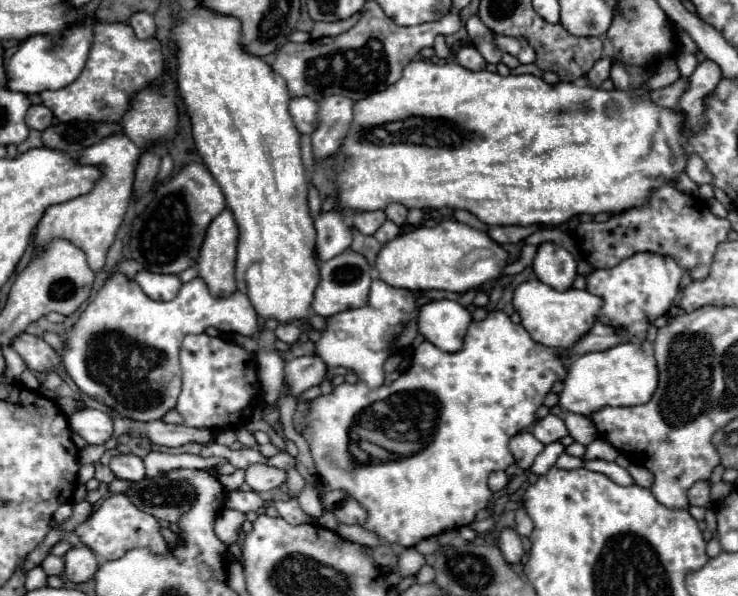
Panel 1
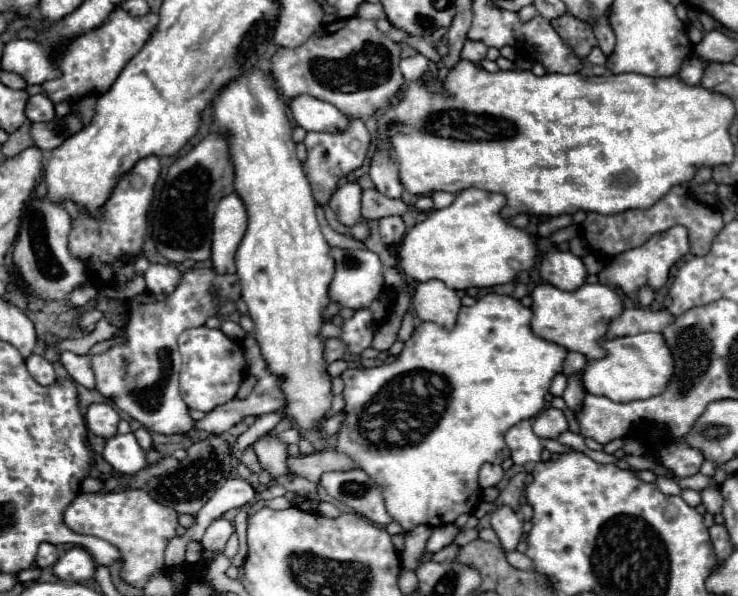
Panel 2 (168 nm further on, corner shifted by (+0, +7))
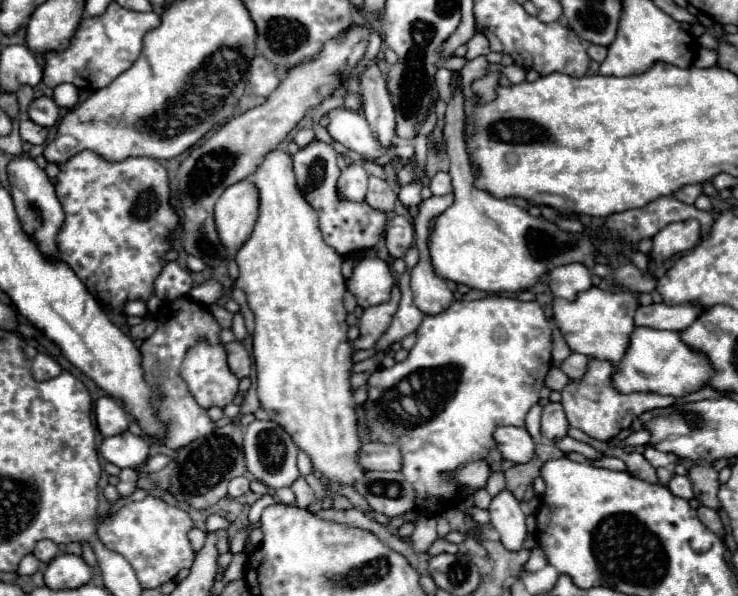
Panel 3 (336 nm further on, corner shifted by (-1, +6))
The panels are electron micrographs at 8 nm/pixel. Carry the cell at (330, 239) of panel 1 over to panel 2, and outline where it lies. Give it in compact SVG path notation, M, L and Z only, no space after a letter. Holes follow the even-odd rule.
M357 181L343 183L331 197L329 207L345 227L361 221L361 187Z

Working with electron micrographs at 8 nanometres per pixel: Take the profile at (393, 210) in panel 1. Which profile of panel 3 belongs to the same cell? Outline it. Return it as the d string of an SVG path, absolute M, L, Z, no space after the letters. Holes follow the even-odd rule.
M370 66L362 76L364 118L368 120L376 140L388 148L396 138L396 114L388 96L386 78L378 66Z

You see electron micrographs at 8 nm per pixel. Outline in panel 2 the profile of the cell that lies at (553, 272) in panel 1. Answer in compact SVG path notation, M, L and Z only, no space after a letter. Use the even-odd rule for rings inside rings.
M549 251L543 255L541 261L541 277L549 285L563 289L563 291L575 291L585 283L587 269L579 257L575 257L571 251Z

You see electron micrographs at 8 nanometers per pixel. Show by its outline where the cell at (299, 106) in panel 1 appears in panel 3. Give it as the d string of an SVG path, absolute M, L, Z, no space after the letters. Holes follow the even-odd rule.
M334 108L324 116L328 118L328 126L326 126L328 134L342 146L366 156L368 160L378 158L382 154L390 154L390 160L396 158L396 154L392 154L392 148L382 148L378 144L364 116L344 108Z

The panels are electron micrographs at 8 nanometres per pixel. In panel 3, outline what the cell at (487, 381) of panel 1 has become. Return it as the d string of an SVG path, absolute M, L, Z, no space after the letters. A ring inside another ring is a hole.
M484 296L480 300L472 300L472 302L454 302L448 310L444 310L438 316L426 316L422 320L422 324L416 330L416 344L410 350L408 358L404 362L396 362L392 368L378 368L368 380L368 400L362 406L362 418L370 430L370 440L380 440L382 444L396 444L400 448L402 454L402 476L416 488L416 508L424 510L424 512L432 512L438 514L442 512L442 504L448 508L452 506L450 502L460 502L460 490L462 486L452 478L452 480L444 480L446 476L454 476L464 464L474 462L474 460L486 460L490 450L496 448L496 440L492 436L492 432L498 426L524 426L524 418L528 414L528 410L538 404L540 400L540 390L544 386L544 378L548 374L552 366L552 322L546 318L542 306L538 302L520 302L514 298L504 298L504 296ZM502 328L502 331L500 331ZM534 372L534 376L532 376ZM390 380L400 380L398 384L394 384L390 388Z

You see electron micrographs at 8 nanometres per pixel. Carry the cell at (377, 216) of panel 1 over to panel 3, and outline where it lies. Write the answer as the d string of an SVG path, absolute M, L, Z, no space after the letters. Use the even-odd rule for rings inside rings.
M370 176L368 180L368 194L366 194L366 202L384 212L384 214L390 214L398 202L398 196L392 192L392 188L388 186L386 180L380 180L376 176Z

